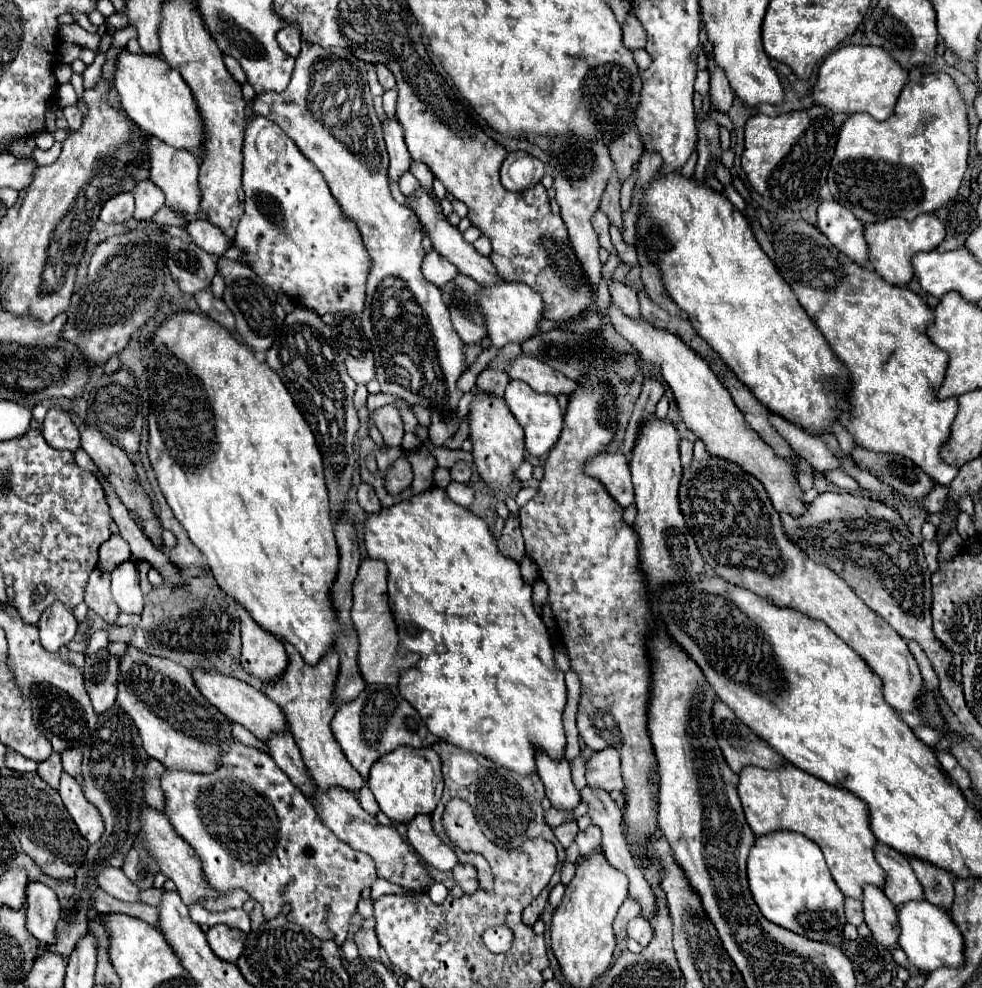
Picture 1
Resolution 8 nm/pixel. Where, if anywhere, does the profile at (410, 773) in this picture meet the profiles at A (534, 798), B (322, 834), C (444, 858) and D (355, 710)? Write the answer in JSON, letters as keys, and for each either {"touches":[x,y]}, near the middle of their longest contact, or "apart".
{"A":{"touches":[441,771]},"B":"apart","C":{"touches":[417,815]},"D":{"touches":[379,758]}}

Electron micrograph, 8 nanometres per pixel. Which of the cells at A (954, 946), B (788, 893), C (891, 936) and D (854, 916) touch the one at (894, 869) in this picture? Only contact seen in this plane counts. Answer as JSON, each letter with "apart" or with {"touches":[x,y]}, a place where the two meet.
{"A":{"touches":[908,901]},"B":"apart","C":{"touches":[887,897]},"D":"apart"}

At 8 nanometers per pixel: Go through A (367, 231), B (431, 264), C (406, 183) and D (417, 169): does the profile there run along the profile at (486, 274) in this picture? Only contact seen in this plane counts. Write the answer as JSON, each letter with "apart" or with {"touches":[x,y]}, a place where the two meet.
{"A":{"touches":[417,217]},"B":{"touches":[447,259]},"C":{"touches":[413,191]},"D":{"touches":[433,198]}}

